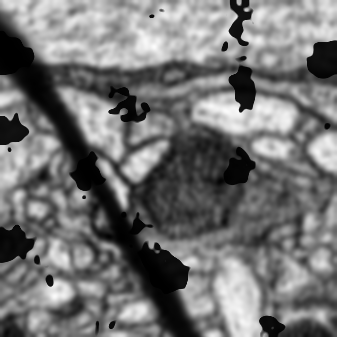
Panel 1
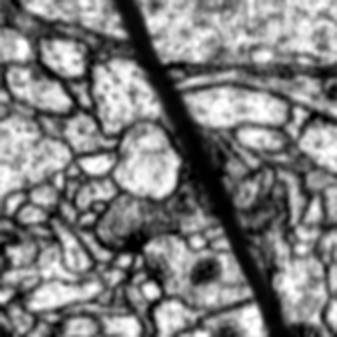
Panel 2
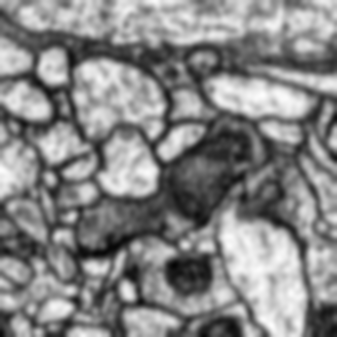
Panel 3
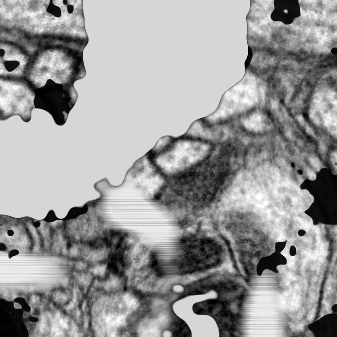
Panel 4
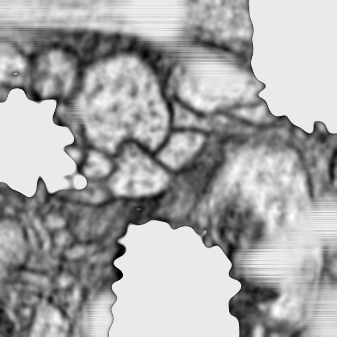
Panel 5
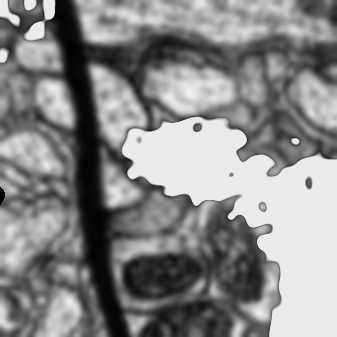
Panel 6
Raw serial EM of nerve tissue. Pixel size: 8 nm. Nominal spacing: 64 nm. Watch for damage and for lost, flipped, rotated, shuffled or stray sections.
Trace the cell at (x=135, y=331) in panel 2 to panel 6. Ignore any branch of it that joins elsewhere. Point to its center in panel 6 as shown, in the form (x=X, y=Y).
(x=64, y=311)

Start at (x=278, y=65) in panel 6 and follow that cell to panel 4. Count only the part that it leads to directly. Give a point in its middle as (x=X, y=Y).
(x=284, y=79)

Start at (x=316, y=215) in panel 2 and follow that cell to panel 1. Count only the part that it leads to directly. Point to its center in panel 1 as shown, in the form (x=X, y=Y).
(x=313, y=220)

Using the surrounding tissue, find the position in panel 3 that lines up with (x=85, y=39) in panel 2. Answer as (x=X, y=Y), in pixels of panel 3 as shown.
(x=65, y=44)

